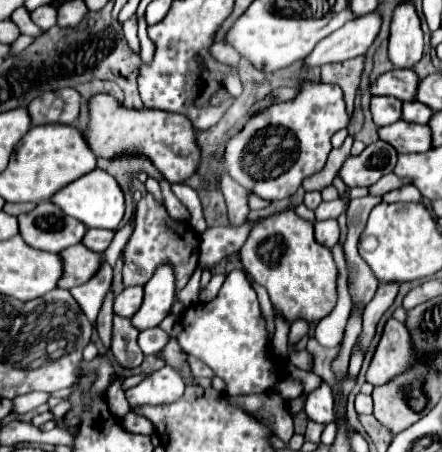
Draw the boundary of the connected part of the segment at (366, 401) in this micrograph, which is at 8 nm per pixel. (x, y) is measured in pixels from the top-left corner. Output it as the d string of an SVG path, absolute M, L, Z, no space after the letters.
M358 394L355 398L355 410L360 414L372 414L373 413L373 400L371 395Z

